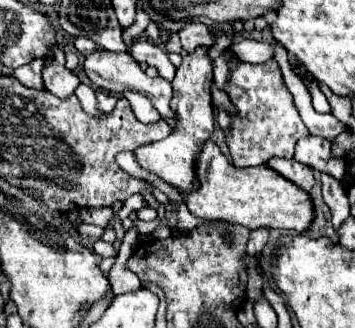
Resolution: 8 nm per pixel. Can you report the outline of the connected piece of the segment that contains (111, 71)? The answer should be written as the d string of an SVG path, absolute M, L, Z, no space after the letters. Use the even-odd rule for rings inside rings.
M98 47L98 51L86 55L86 59L84 59L84 73L88 75L88 79L96 87L106 89L110 93L118 95L118 93L122 93L126 89L138 91L138 93L142 93L142 95L146 95L150 99L150 103L158 109L158 113L162 115L162 119L172 119L174 117L174 113L170 109L170 97L172 97L172 85L170 85L170 81L166 81L162 77L154 77L154 79L148 77L140 69L140 65L134 59L130 59L128 53L110 53L110 51L104 51L104 49Z

